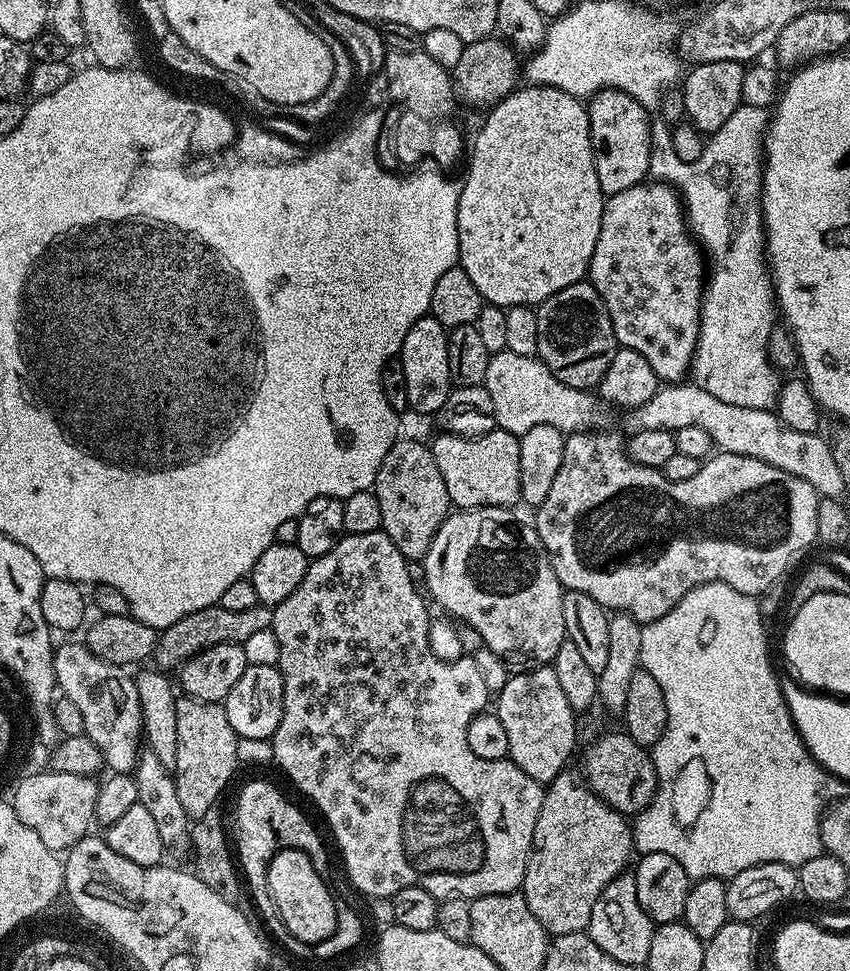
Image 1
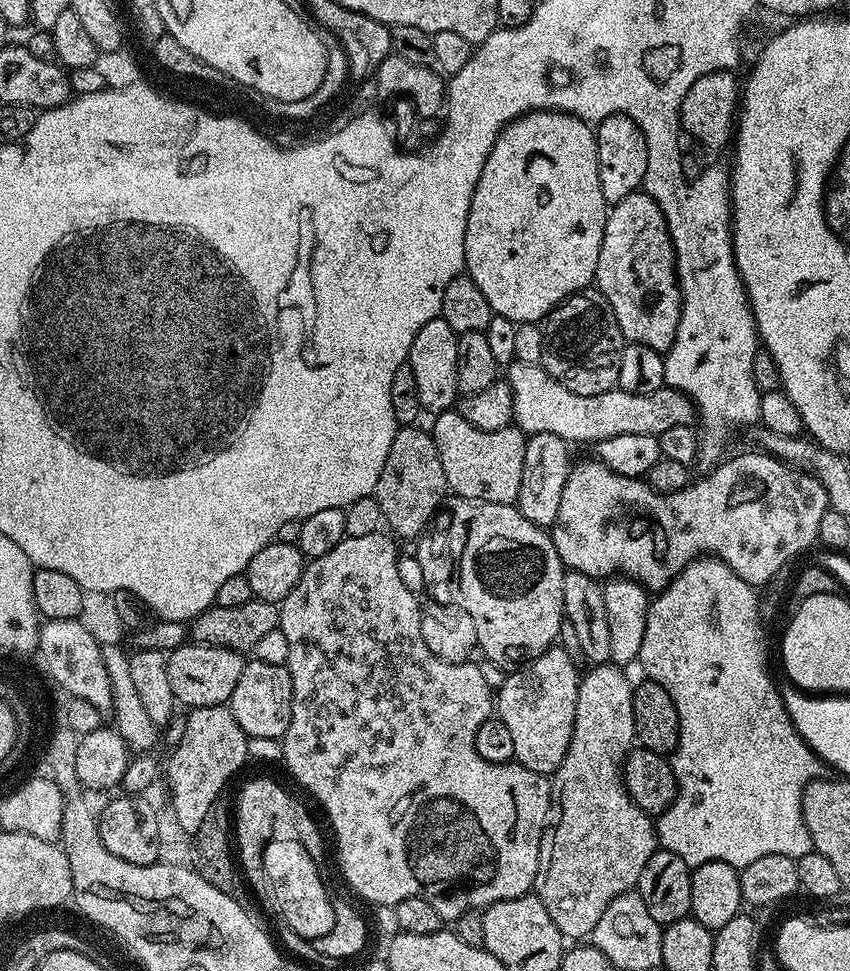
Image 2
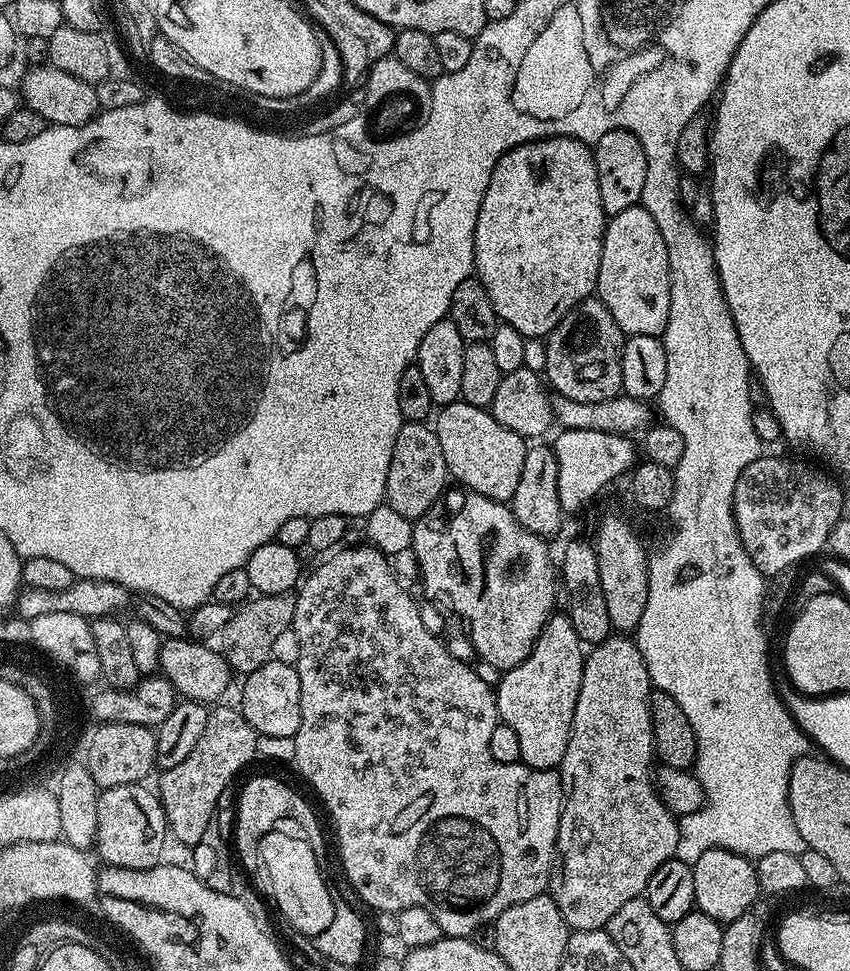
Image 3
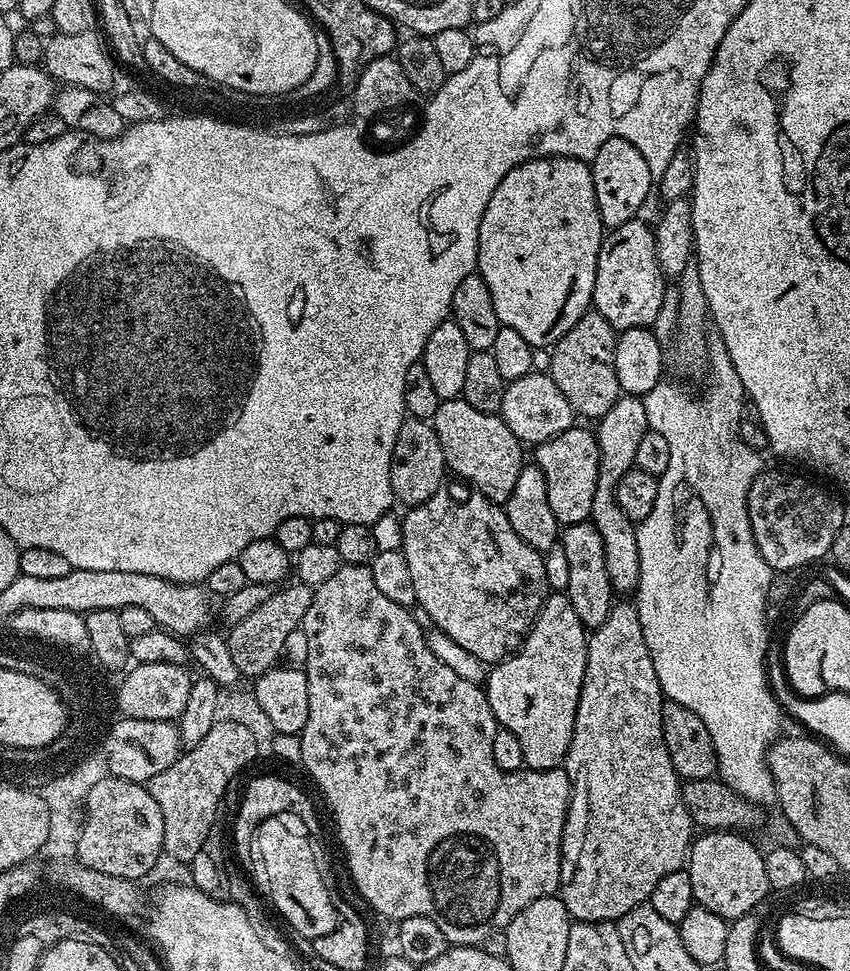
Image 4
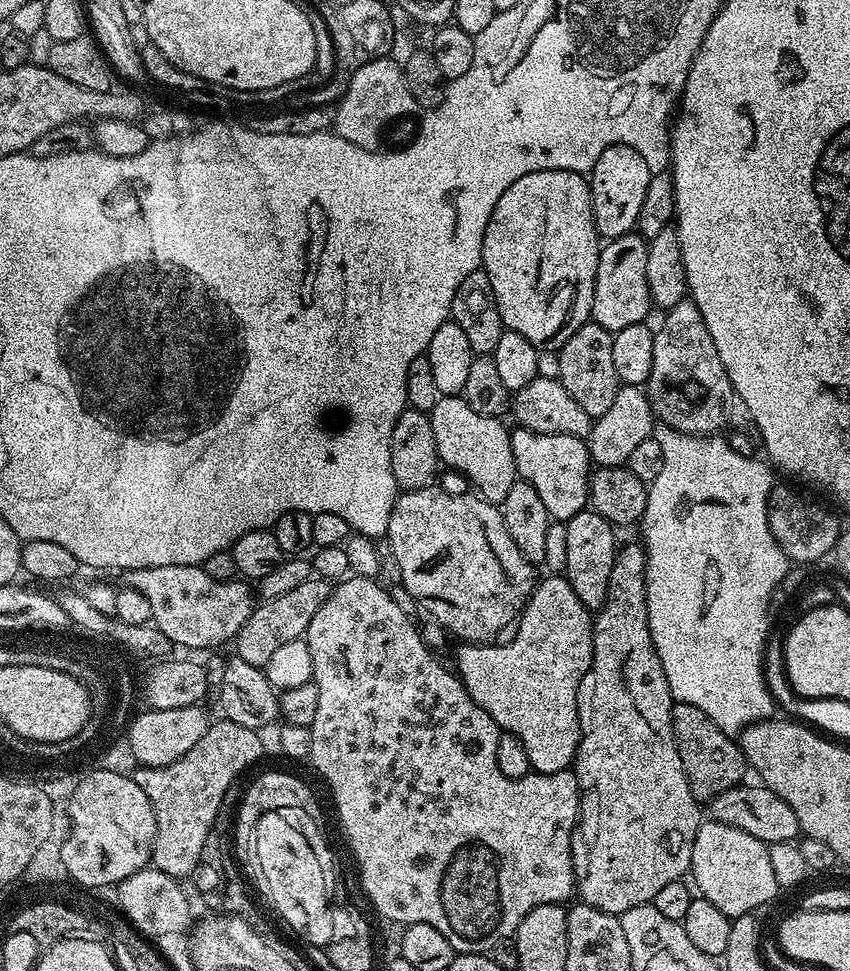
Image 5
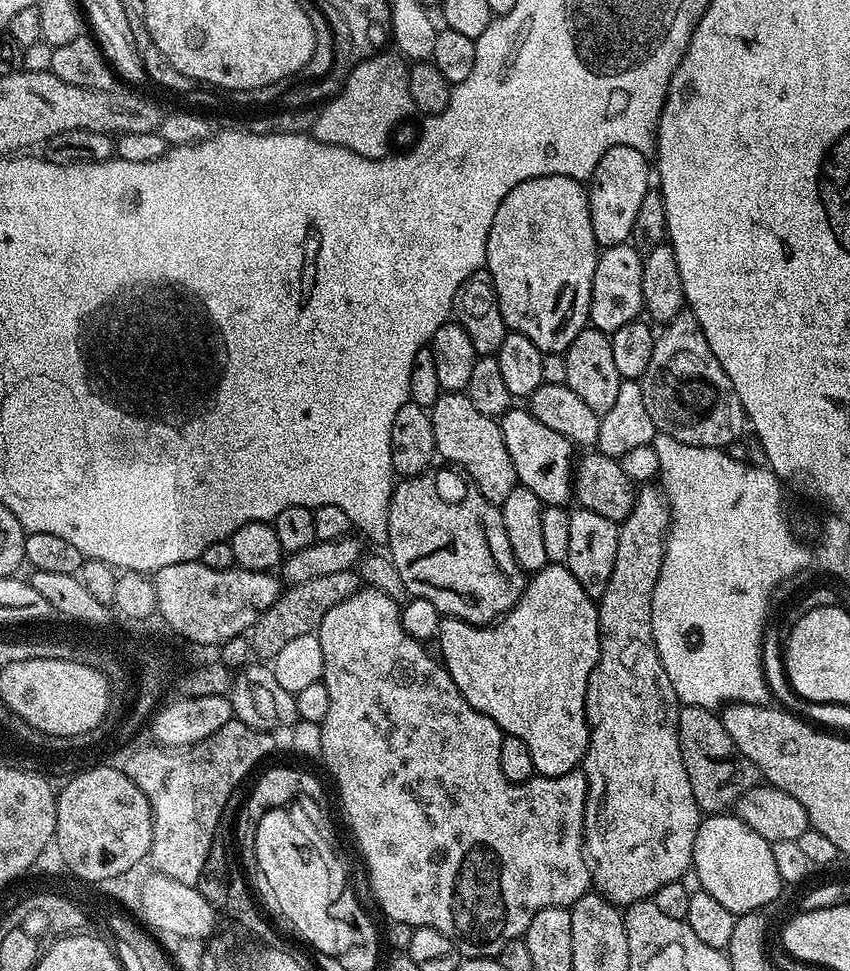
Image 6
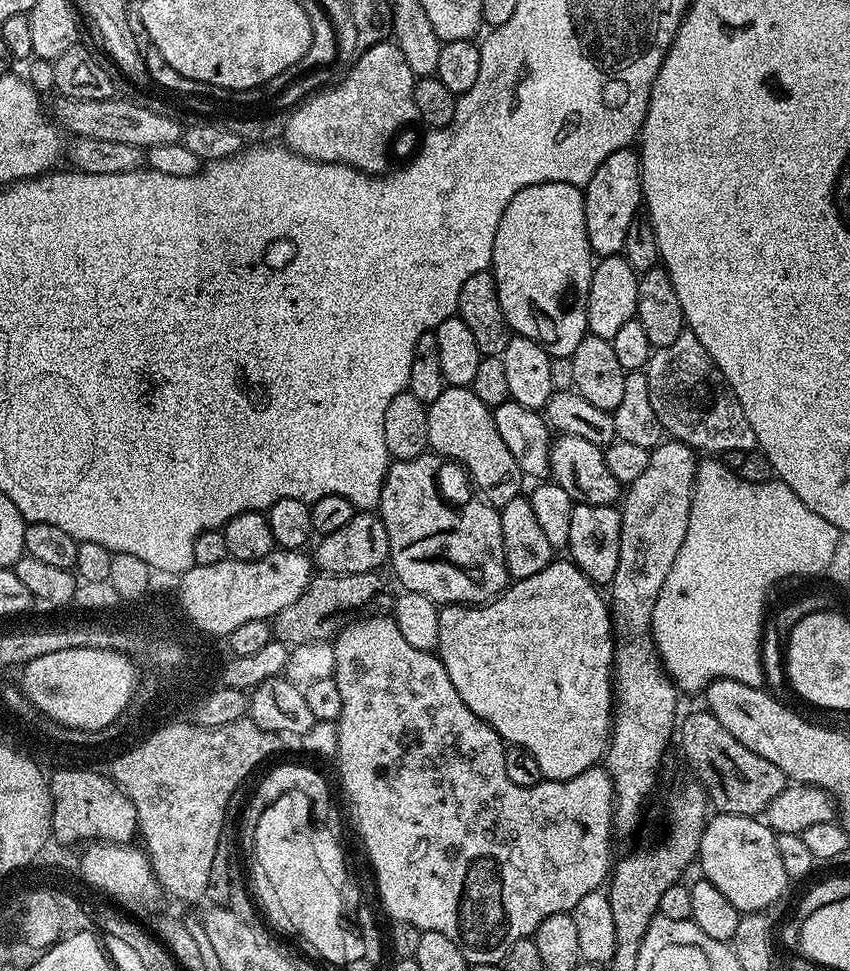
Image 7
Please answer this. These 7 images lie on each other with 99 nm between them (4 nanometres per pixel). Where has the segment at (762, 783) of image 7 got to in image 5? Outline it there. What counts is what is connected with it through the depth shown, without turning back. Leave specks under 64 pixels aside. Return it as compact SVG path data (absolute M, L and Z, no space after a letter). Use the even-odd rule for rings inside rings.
M673 703L672 725L674 742L678 746L678 758L682 758L682 770L686 770L688 784L697 801L711 802L718 794L735 788L745 779L746 761L740 745L729 733L724 732L698 706Z

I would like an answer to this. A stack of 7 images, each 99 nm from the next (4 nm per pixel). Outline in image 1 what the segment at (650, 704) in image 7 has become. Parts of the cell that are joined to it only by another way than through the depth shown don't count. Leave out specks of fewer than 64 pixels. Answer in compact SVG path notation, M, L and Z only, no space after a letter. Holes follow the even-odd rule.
M562 774L544 789L542 810L534 826L532 853L528 855L522 885L526 906L530 906L534 918L542 922L549 937L585 931L590 922L590 914L594 914L594 902L598 902L598 894L606 890L609 882L623 869L620 867L634 856L629 817L614 811L605 800L593 794L583 779L575 780L568 775Z

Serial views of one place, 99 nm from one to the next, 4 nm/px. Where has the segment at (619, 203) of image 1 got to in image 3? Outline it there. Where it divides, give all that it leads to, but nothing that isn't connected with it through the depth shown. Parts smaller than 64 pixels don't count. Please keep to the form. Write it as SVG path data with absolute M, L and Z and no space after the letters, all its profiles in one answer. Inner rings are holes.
M647 208L622 210L607 221L595 295L629 336L660 336L670 314L670 270L662 230Z

